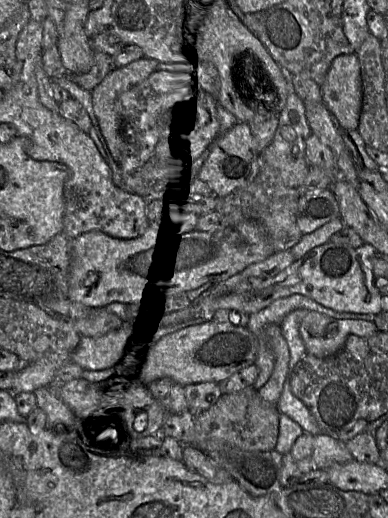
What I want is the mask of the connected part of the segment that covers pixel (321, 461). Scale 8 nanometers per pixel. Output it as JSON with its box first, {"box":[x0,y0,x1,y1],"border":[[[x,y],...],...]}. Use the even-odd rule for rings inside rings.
{"box":[312,434,353,470],"border":[[[319,434],[314,438],[312,460],[321,470],[326,470],[333,464],[343,464],[353,460],[346,443],[327,434]]]}

